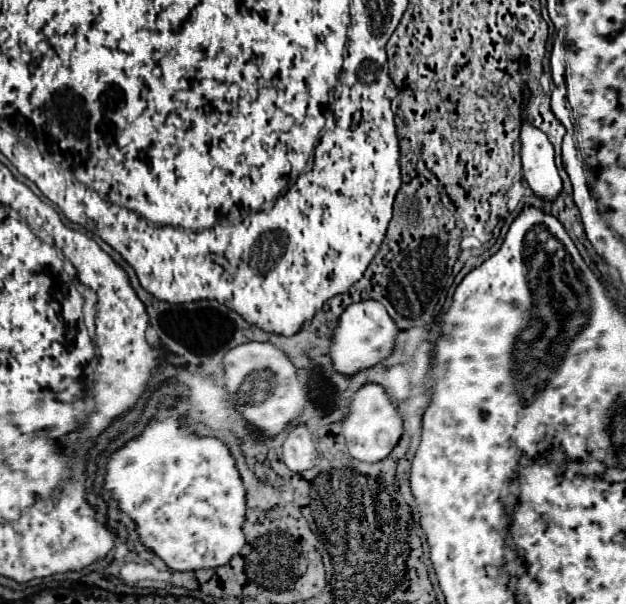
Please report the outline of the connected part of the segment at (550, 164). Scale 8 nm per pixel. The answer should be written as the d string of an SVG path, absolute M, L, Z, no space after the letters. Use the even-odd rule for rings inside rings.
M523 122L521 126L521 162L529 188L537 196L555 200L561 192L555 152L547 136L531 122Z

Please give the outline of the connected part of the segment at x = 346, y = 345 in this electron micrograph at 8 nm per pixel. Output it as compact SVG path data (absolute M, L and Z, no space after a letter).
M367 300L367 302L351 304L341 316L341 322L335 330L333 346L329 352L333 358L335 370L345 374L345 376L353 376L361 368L369 368L369 366L381 362L383 358L387 358L391 354L397 332L399 330L395 326L395 322L391 320L387 310L379 302Z

